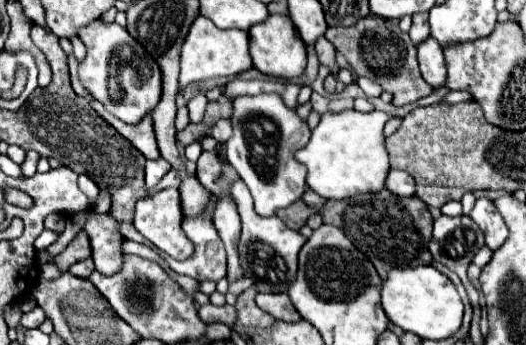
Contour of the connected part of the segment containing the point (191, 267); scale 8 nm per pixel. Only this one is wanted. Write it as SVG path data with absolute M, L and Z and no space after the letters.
M211 195L211 199L209 199L209 203L205 205L205 211L203 211L203 213L181 219L181 227L183 227L185 235L187 235L187 237L193 241L193 245L195 245L195 251L193 251L193 255L191 255L189 259L177 261L177 259L165 255L165 253L161 253L159 249L155 249L155 251L169 263L169 267L171 267L175 273L179 273L179 275L189 275L189 277L197 279L199 283L203 283L203 281L215 281L215 283L217 283L217 281L221 281L221 279L225 277L225 249L223 249L223 243L221 243L221 237L219 237L215 225L213 225L213 209L215 209L215 205L217 205L217 197Z

